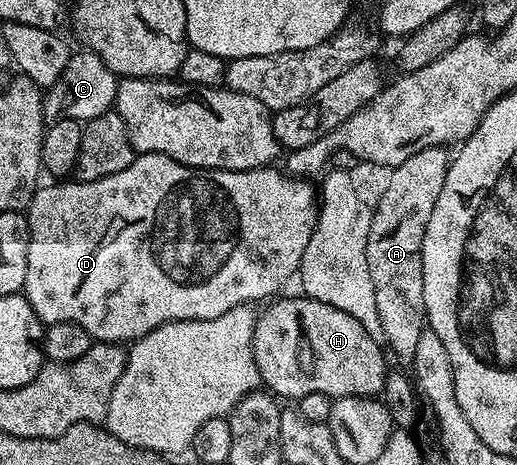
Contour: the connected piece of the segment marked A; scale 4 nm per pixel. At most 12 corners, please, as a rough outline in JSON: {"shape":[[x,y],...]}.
{"shape":[[417,150],[372,211],[366,255],[383,338],[428,327],[423,239],[453,159]]}

